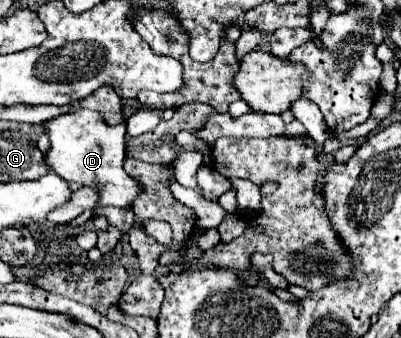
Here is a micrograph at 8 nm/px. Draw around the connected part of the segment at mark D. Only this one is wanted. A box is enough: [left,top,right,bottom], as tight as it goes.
[45,108,141,208]

